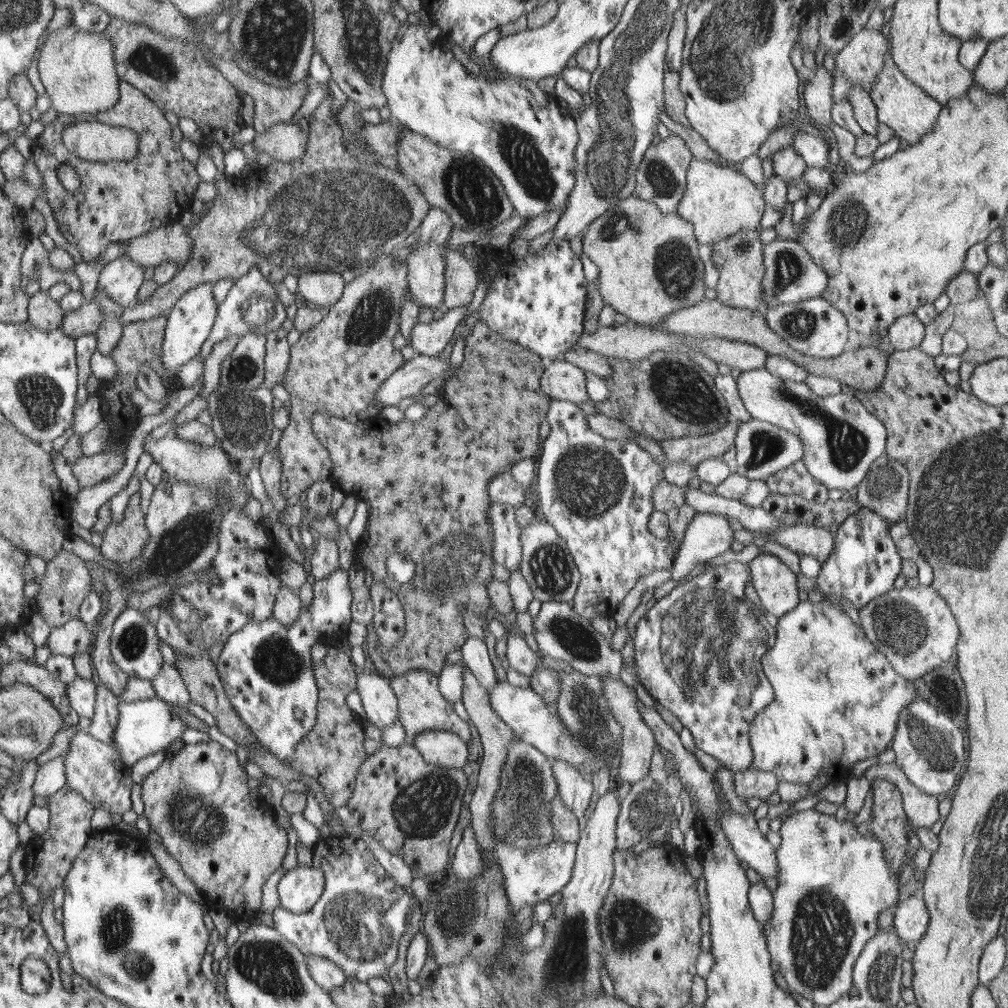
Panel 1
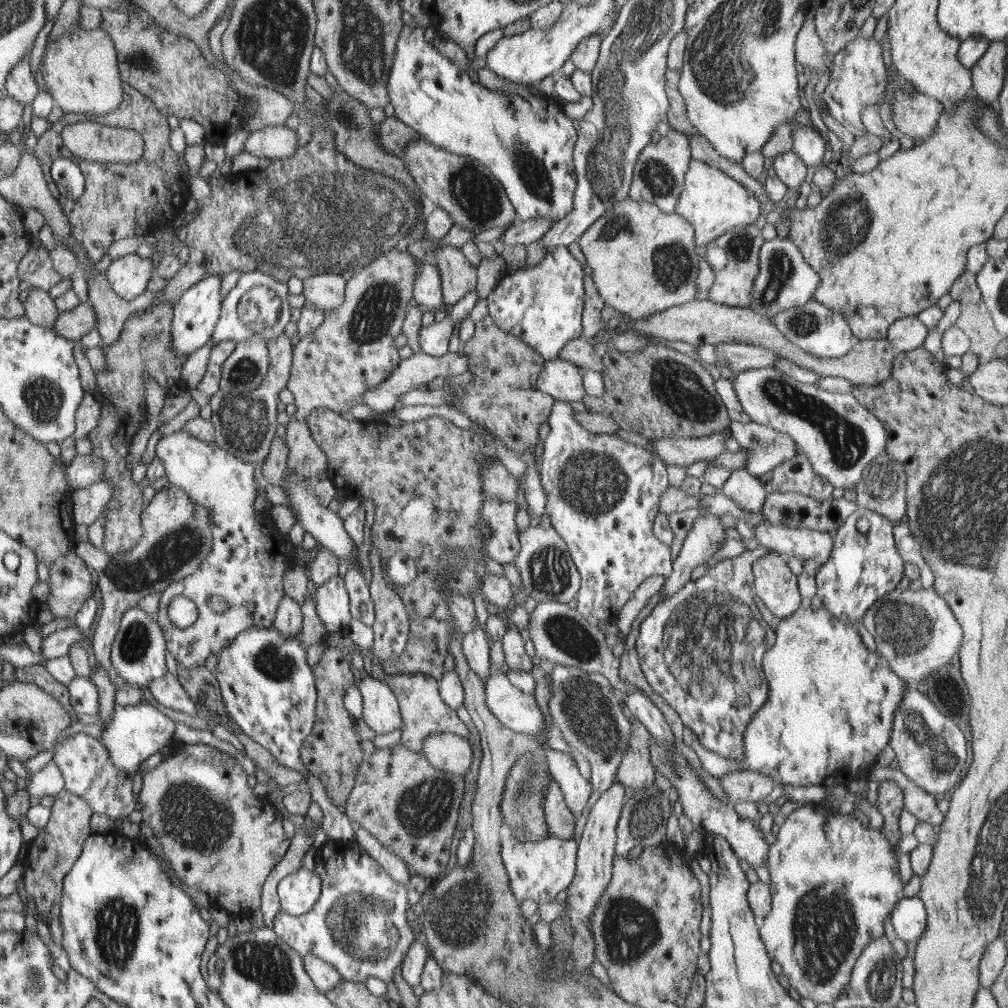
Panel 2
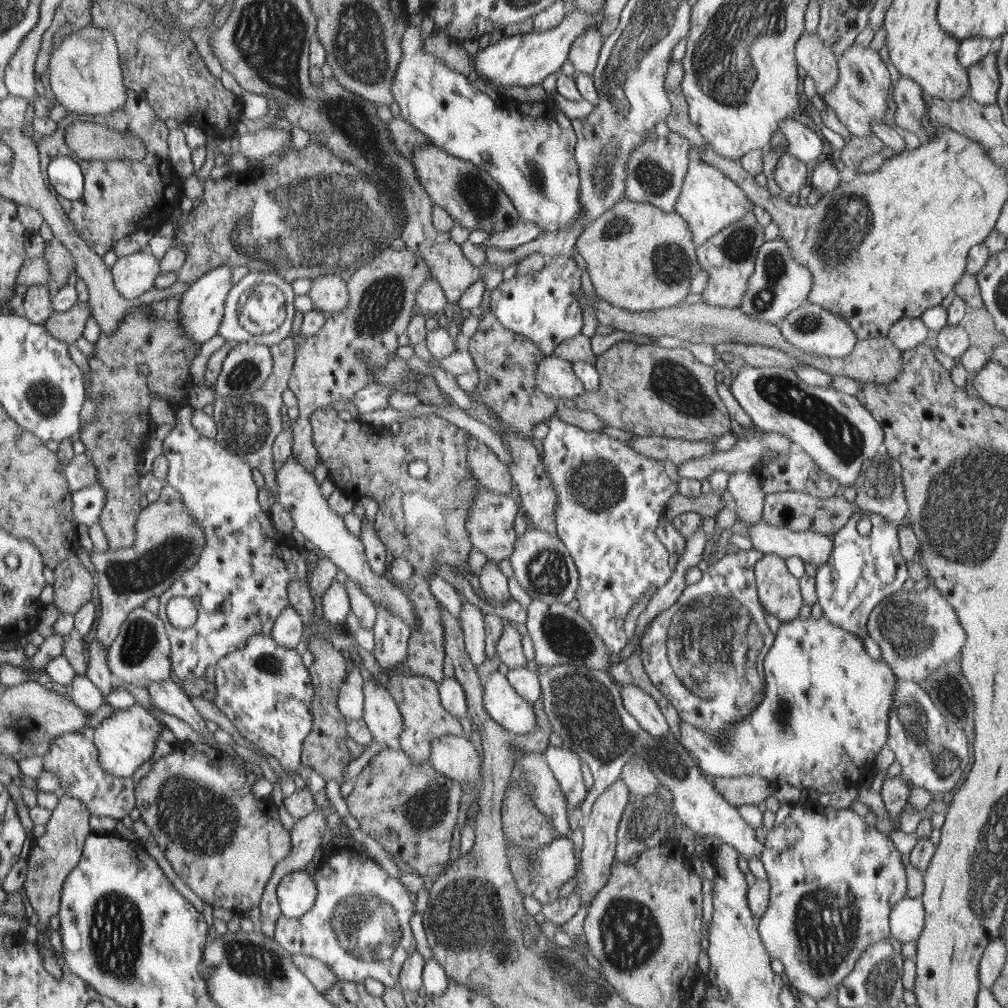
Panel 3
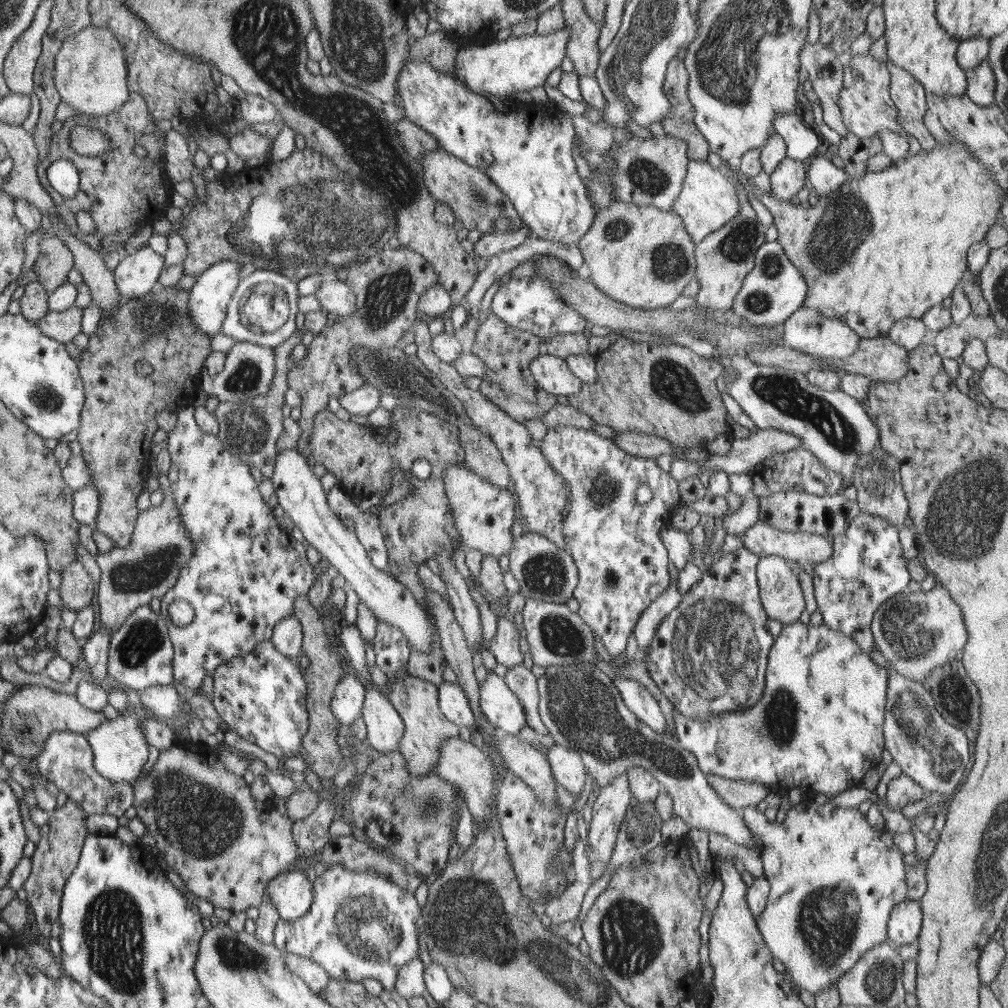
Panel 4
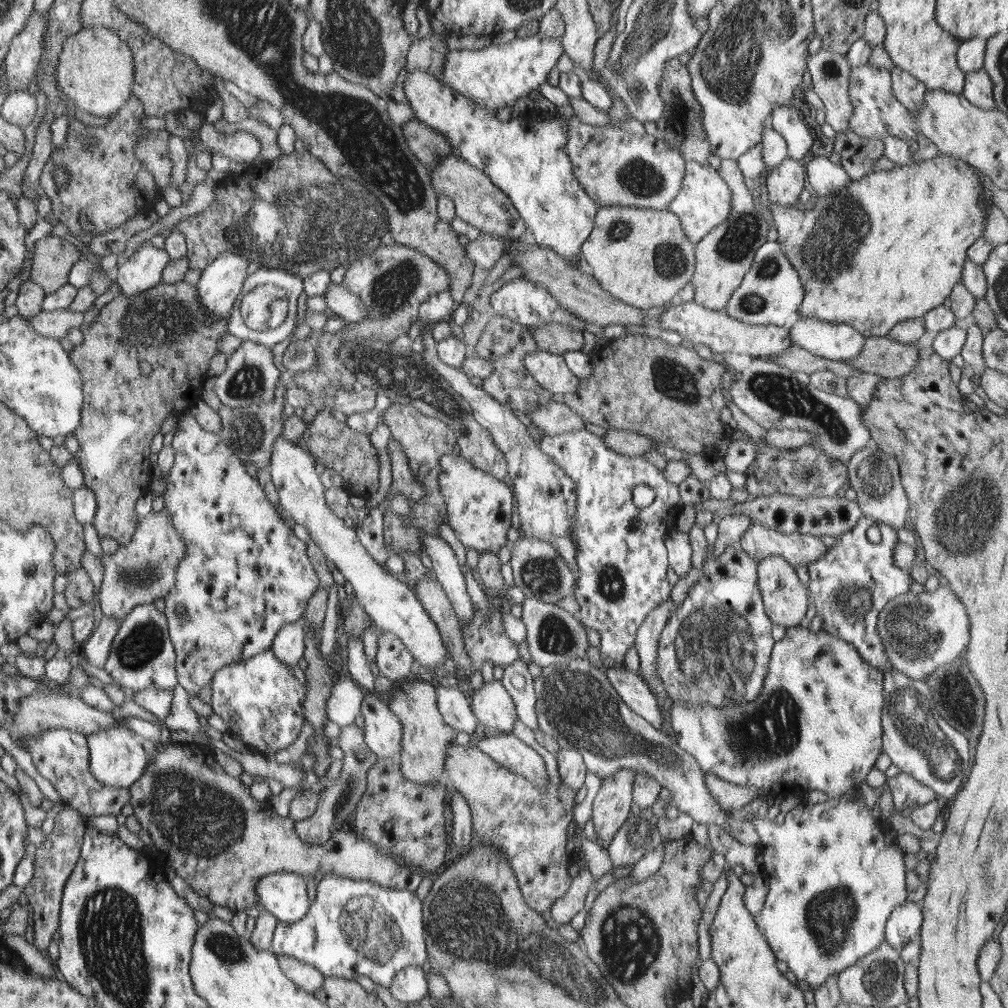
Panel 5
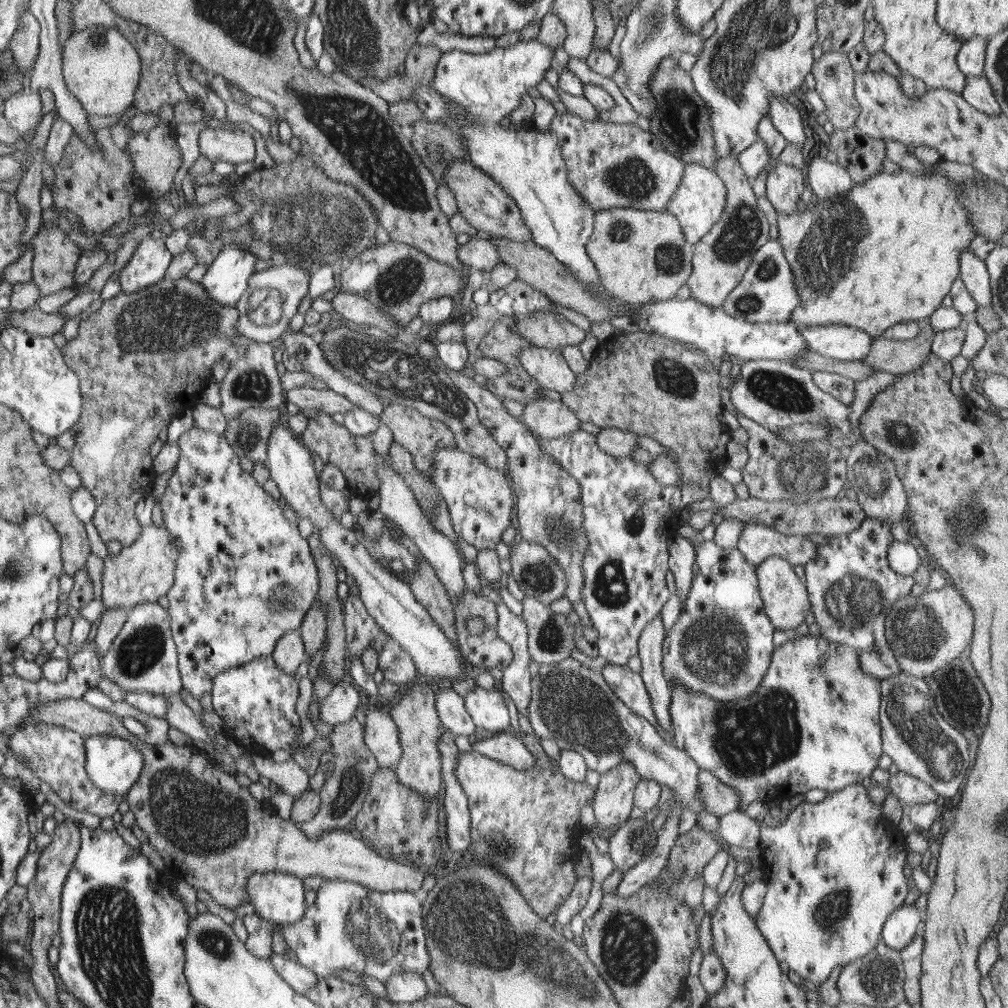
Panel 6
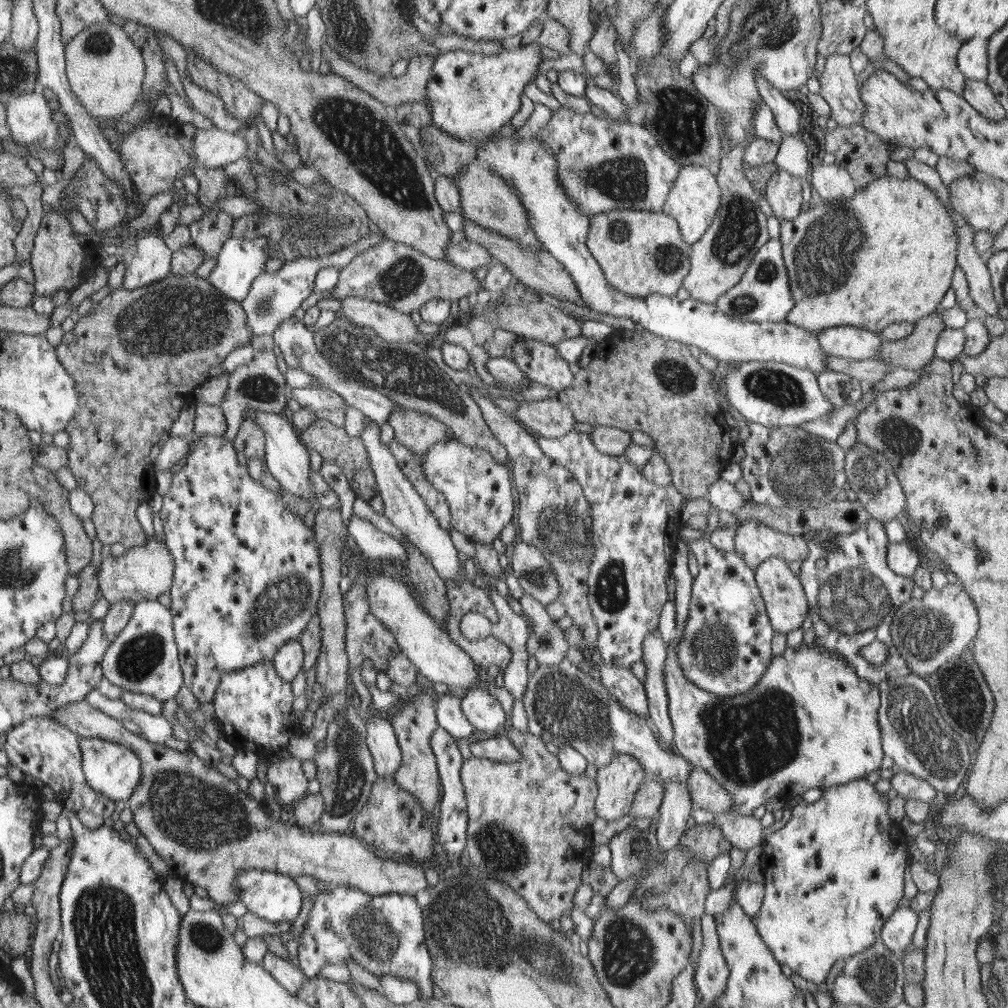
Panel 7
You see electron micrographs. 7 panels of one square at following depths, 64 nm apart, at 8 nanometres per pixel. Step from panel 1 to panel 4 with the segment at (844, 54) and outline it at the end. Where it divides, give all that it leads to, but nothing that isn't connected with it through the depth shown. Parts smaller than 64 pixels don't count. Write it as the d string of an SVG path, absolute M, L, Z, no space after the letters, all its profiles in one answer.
M848 54L844 59L844 83L838 93L838 106L842 110L843 122L849 132L860 138L875 136L882 129L906 135L906 130L898 124L898 108L891 98L888 65L875 61L869 54L857 57Z

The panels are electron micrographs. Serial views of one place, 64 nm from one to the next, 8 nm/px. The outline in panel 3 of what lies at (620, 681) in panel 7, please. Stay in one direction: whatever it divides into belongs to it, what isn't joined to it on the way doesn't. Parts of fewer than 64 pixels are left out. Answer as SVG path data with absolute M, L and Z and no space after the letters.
M621 684L620 689L625 708L637 719L638 724L646 729L646 732L657 738L671 737L666 718L650 694L633 684Z

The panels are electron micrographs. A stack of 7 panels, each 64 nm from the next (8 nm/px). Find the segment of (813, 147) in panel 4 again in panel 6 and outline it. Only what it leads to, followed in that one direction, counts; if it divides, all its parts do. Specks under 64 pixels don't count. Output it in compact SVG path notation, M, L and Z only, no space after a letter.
M770 96L769 114L774 128L784 136L787 142L794 146L804 146L806 142L806 130L802 124L802 110L798 105L784 98Z

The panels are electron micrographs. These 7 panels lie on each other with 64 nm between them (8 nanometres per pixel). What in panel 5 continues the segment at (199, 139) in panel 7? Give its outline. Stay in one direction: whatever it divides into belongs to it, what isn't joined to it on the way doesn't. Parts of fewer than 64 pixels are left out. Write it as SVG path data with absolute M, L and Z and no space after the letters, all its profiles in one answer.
M204 123L200 127L199 136L205 150L210 154L222 153L230 157L232 164L251 162L262 152L260 141L249 131L240 130L230 135L216 134L214 126Z

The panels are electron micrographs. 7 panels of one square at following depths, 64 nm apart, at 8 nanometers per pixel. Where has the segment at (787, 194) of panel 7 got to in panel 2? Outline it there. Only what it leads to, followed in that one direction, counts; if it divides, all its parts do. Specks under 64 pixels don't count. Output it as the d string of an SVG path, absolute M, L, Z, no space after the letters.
M786 151L773 157L774 172L788 190L798 191L804 180L808 180L810 169L794 151Z

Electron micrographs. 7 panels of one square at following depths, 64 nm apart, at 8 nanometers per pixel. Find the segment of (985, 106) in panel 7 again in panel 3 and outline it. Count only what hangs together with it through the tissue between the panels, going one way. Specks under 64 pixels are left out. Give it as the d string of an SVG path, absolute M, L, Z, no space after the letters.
M997 47L992 48L992 52L967 68L970 81L968 95L983 105L996 103L1000 88L997 50Z

